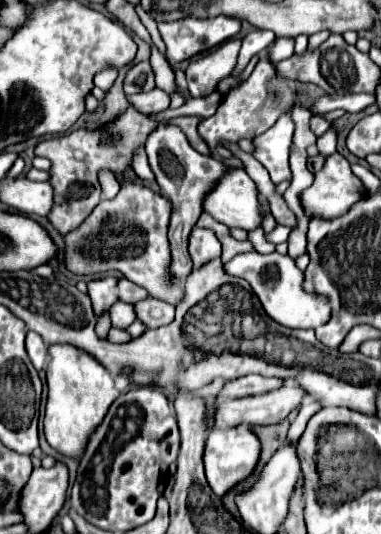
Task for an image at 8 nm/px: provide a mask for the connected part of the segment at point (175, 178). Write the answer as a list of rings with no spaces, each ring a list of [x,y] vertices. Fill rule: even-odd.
[[[152,132],[144,148],[162,194],[166,194],[174,204],[168,240],[170,240],[170,252],[172,252],[172,274],[176,278],[182,278],[190,274],[192,260],[188,256],[186,242],[188,242],[190,230],[194,228],[198,216],[202,214],[202,202],[210,194],[210,190],[216,186],[216,182],[226,174],[226,170],[232,170],[234,166],[228,166],[226,162],[216,160],[212,156],[198,154],[196,150],[166,150],[166,132]]]

